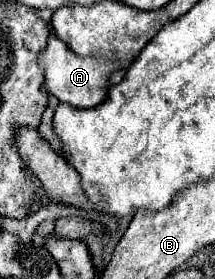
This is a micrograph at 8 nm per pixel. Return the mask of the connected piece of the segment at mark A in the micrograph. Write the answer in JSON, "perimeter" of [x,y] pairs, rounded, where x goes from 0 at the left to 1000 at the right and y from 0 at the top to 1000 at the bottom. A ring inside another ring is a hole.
{"perimeter":[[[223,90],[233,104],[233,125],[223,125],[223,161],[214,176],[177,197],[186,211],[186,240],[205,247],[205,319],[270,348],[279,369],[316,369],[353,391],[419,391],[419,384],[447,384],[465,376],[484,355],[493,355],[493,333],[512,319],[512,297],[502,297],[502,269],[540,247],[558,247],[549,219],[530,226],[521,204],[363,204],[344,197],[298,154],[288,140],[270,140],[242,111],[242,97]]]}

